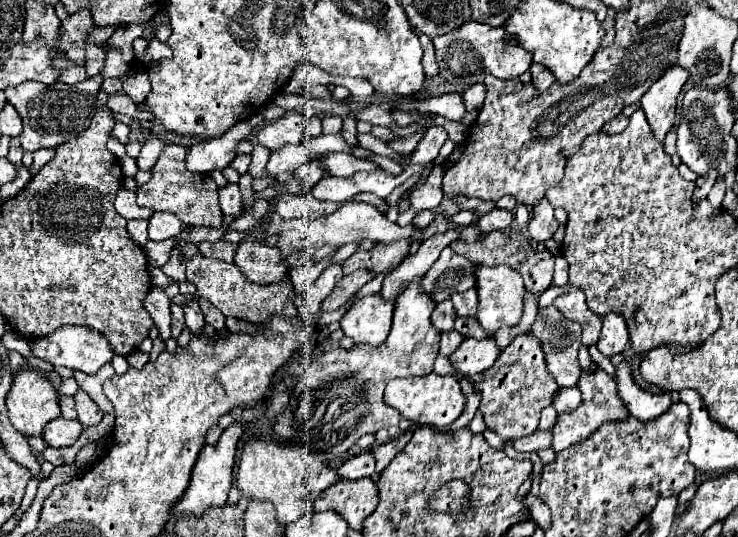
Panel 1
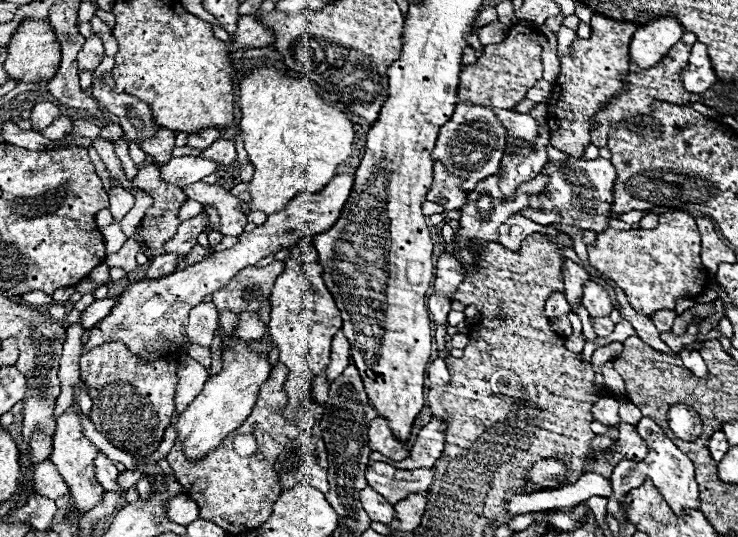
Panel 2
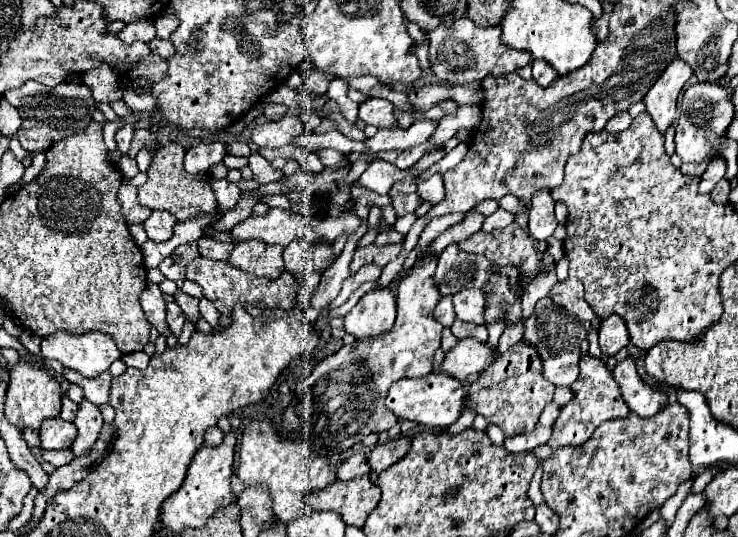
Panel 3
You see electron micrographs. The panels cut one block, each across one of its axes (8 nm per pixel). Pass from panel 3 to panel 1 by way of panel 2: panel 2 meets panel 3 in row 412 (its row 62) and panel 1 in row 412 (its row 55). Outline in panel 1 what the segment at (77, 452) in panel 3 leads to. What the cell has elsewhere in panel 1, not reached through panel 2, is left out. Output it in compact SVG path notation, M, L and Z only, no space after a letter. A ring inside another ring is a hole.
M78 388L74 400L76 400L76 410L78 410L78 420L82 422L82 426L94 426L102 420L104 412L98 408L98 404L82 388Z

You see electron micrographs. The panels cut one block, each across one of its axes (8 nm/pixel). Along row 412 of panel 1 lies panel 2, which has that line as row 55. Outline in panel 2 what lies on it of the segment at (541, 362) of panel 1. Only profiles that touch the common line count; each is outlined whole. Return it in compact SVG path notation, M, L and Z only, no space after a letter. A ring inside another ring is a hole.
M516 24L514 28L510 28L504 42L486 46L476 64L462 68L458 100L512 110L526 96L526 92L542 78L540 54L542 48L538 46L538 30Z

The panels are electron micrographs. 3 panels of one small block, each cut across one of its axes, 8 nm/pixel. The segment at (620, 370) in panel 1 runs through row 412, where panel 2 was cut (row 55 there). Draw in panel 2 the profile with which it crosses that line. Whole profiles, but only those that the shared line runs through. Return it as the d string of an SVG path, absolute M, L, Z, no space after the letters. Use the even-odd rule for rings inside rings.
M658 16L648 24L642 24L630 44L632 62L640 68L650 68L664 58L664 54L680 40L684 28L674 20L674 16Z

